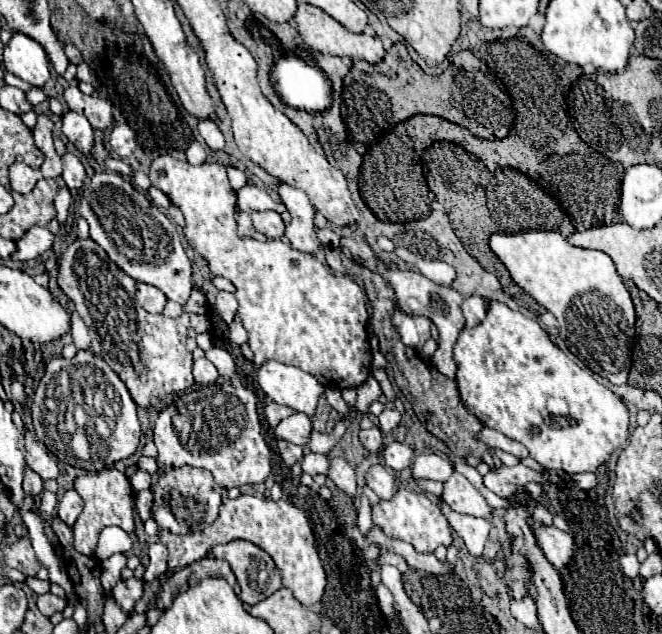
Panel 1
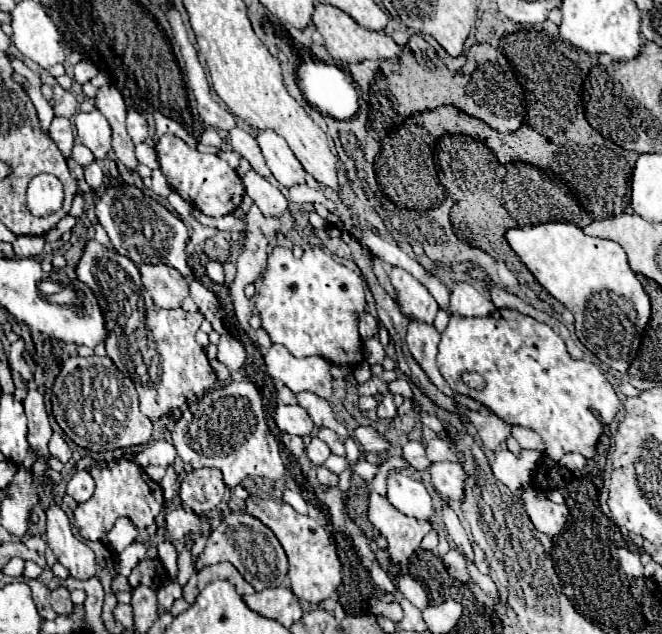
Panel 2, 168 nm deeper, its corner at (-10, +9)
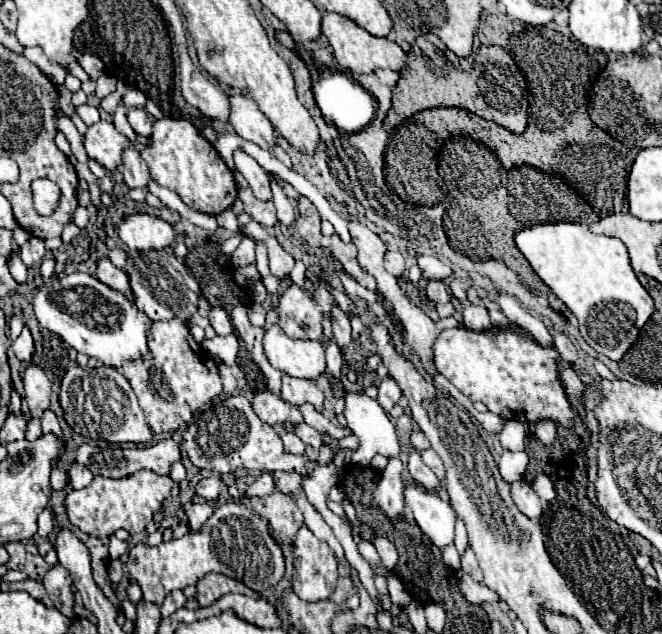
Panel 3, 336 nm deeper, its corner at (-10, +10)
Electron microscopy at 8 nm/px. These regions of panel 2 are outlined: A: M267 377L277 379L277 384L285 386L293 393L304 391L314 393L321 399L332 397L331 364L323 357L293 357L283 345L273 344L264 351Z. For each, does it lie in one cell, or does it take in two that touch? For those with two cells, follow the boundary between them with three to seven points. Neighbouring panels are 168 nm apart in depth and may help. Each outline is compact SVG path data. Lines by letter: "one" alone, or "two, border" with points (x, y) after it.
A: one

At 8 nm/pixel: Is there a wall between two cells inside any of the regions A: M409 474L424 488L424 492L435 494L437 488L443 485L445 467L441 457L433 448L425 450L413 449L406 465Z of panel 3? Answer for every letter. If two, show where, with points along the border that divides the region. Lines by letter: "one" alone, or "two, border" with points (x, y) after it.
A: two, border (420, 451), (420, 459), (442, 482)

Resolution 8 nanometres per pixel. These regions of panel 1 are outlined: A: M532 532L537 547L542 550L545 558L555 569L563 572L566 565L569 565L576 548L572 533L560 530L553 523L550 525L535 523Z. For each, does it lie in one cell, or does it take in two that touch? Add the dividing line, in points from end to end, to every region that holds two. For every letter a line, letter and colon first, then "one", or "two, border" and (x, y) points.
A: one

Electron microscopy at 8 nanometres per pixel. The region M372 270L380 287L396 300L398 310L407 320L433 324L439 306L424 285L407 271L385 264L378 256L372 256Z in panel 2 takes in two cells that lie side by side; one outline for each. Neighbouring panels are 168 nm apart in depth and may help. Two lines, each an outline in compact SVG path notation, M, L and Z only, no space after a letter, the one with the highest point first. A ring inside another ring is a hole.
M372 256L372 270L376 275L376 279L379 279L380 287L383 287L383 290L387 291L387 294L395 299L395 288L391 286L389 279L390 268L391 266L385 264L381 259L378 259L378 256Z
M399 267L390 268L389 279L395 288L395 300L401 315L407 320L433 324L440 307L427 288Z

